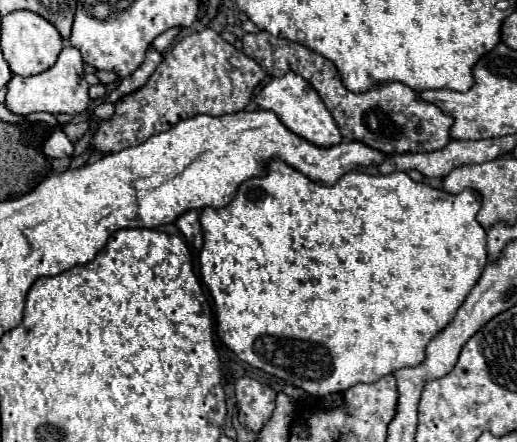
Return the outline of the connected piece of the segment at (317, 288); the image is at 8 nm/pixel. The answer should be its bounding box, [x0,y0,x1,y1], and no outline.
[199,161,489,397]

